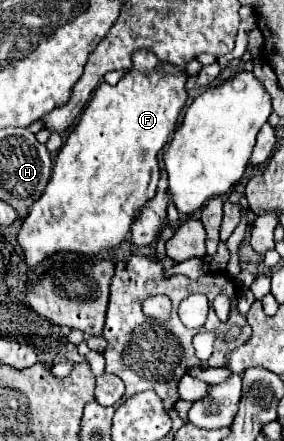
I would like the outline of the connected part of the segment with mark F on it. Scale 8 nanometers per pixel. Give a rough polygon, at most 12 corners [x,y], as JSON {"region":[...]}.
{"region":[[186,74],[100,84],[18,234],[28,268],[116,248],[158,186]]}

